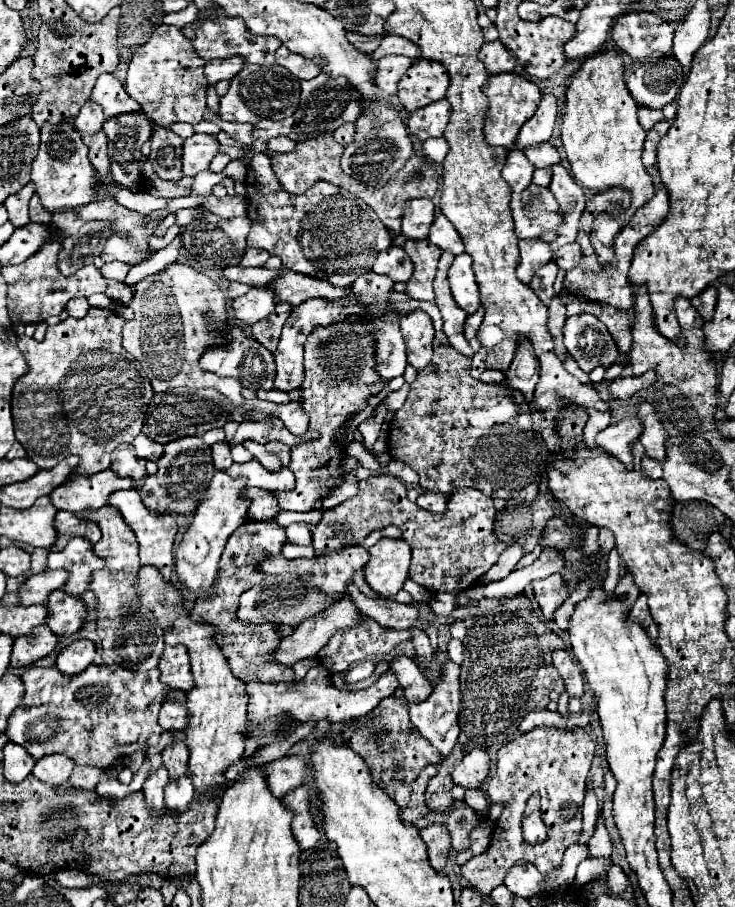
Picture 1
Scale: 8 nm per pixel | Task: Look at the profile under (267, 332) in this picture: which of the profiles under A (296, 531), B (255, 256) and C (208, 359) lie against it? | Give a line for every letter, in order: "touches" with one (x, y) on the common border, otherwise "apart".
A: apart
B: apart
C: touches (261, 344)

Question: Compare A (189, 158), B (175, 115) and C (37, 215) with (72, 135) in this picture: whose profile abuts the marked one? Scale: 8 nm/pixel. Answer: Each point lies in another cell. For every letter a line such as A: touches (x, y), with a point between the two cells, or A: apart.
A: apart
B: apart
C: touches (41, 203)

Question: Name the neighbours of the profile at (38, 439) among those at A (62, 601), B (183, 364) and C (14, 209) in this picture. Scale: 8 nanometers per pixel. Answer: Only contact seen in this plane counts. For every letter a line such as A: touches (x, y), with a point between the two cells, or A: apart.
A: apart
B: touches (136, 359)
C: apart

